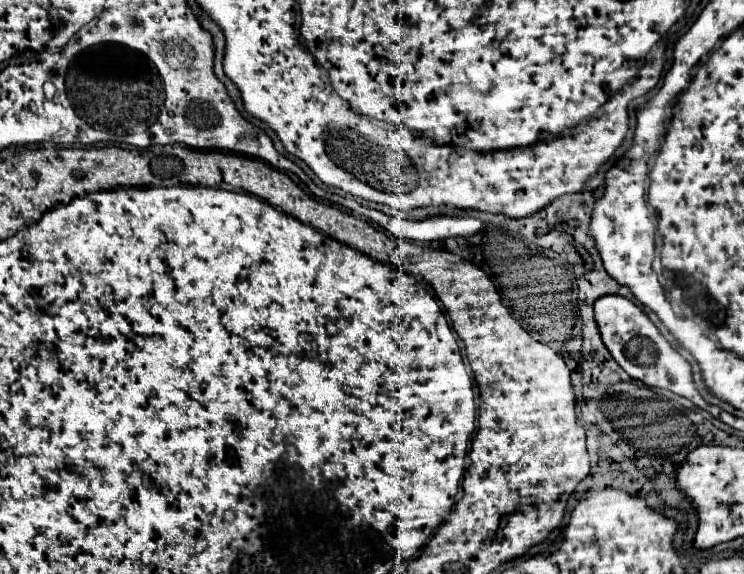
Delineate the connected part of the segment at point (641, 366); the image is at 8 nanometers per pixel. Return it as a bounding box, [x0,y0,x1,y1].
[593,295,713,411]

